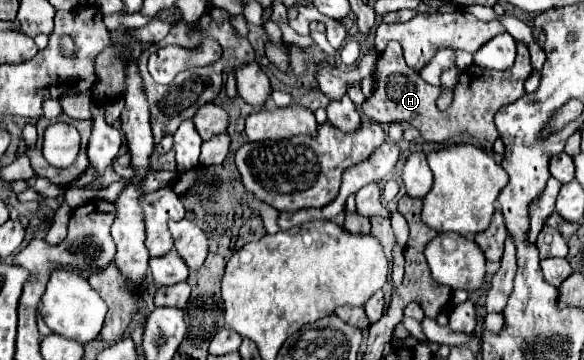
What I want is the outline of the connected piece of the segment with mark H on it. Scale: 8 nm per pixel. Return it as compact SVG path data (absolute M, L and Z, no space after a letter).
M389 42L385 52L379 56L375 66L375 92L363 102L363 114L379 124L389 122L407 122L413 128L417 128L427 142L449 142L455 136L471 136L475 138L483 148L491 150L493 142L499 138L499 132L495 128L493 116L499 108L503 108L509 102L515 102L523 96L523 82L531 74L531 62L529 62L529 50L523 42L517 44L517 60L511 70L497 72L497 70L485 70L479 66L471 66L461 72L461 80L457 86L457 94L453 100L453 106L445 112L437 110L435 100L439 98L439 88L427 84L419 72L409 70L399 42Z

